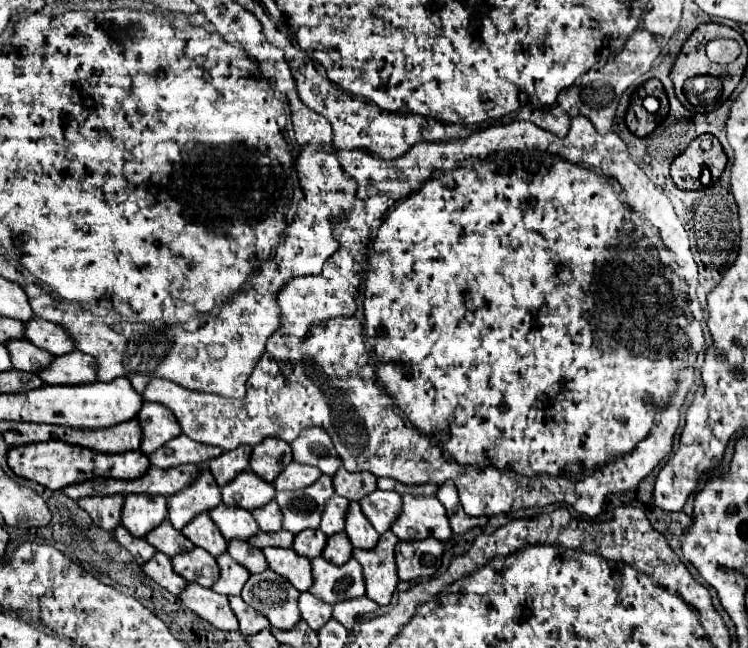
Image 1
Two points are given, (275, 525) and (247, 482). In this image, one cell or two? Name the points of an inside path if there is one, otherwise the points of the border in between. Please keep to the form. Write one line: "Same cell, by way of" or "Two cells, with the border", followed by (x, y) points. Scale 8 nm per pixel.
Two cells, with the border (252, 512), (253, 509), (260, 509), (261, 507), (268, 505), (271, 501), (274, 500)

